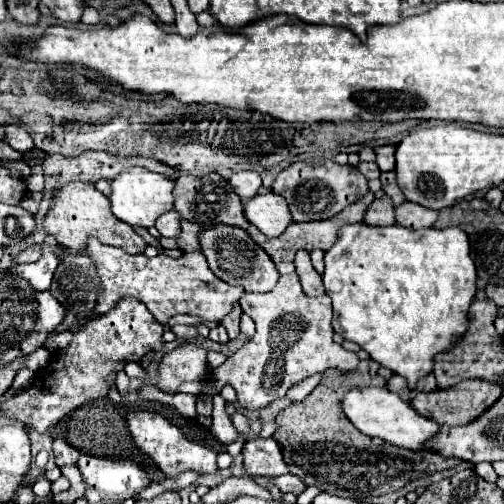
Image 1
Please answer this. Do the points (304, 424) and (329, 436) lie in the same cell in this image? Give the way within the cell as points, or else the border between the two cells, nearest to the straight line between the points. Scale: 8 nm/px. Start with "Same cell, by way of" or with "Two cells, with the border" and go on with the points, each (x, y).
Same cell, by way of (322, 422)

